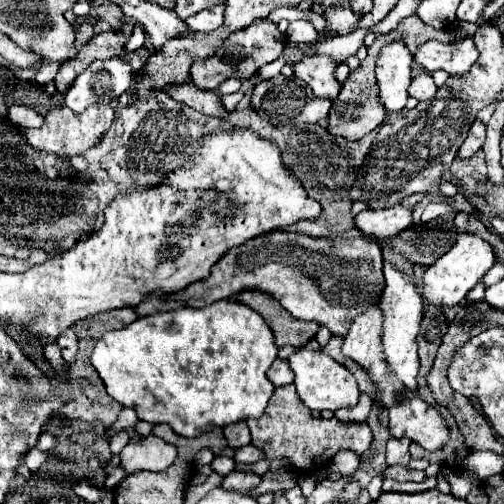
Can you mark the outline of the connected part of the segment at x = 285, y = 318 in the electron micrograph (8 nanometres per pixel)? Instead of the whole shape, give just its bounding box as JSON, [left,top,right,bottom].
[236,289,320,347]

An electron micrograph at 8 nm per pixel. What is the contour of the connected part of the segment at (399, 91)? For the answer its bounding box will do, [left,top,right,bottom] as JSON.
[376,39,414,113]

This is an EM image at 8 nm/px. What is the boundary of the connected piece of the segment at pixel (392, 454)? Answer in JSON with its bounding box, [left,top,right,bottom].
[386,437,410,467]

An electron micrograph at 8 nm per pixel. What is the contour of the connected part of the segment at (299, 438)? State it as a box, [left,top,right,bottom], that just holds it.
[246,385,374,471]

